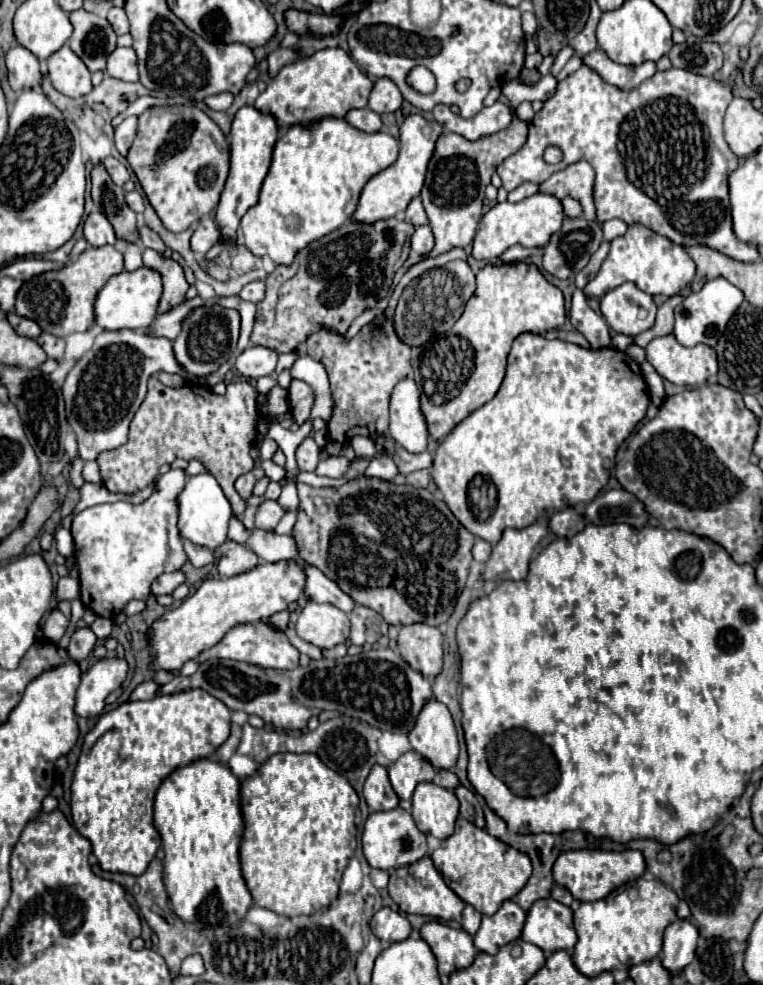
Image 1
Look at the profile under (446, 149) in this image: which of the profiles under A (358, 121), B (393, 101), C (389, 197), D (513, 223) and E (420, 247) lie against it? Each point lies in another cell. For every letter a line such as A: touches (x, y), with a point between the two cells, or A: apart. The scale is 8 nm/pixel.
A: apart
B: apart
C: touches (429, 163)
D: touches (478, 226)
E: touches (434, 239)

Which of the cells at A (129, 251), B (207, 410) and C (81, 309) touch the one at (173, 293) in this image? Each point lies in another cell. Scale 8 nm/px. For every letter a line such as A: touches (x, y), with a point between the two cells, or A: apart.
A: touches (142, 256)
B: apart
C: apart

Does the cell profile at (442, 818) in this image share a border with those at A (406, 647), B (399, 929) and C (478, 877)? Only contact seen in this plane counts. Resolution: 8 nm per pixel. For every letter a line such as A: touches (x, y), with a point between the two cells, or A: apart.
A: apart
B: apart
C: touches (453, 831)

